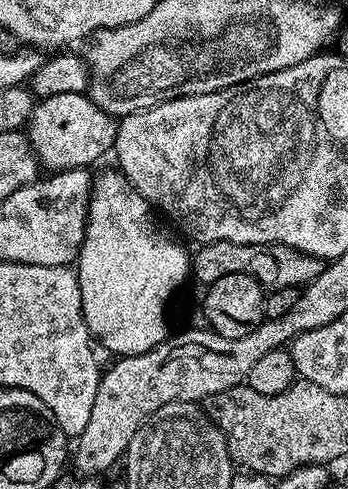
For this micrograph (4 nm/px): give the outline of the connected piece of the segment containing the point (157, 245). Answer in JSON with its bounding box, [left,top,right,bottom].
[77,170,191,356]

